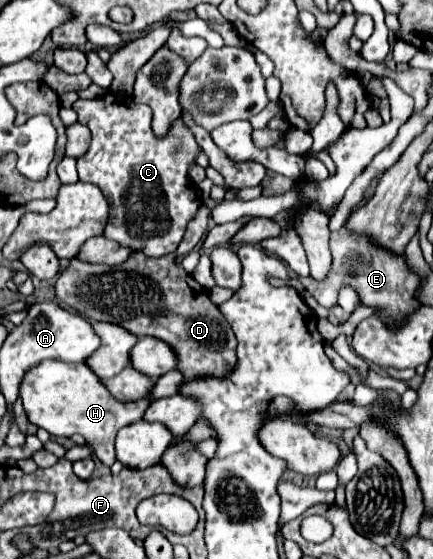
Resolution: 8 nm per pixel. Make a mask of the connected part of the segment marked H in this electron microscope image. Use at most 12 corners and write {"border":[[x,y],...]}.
{"border":[[42,361],[20,385],[28,419],[80,434],[104,463],[146,399],[118,401],[86,363]]}

